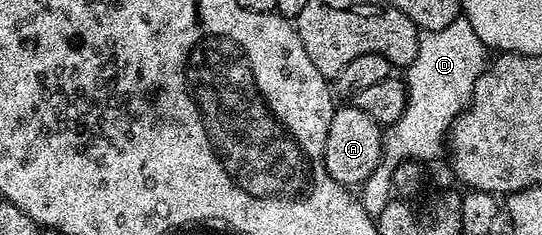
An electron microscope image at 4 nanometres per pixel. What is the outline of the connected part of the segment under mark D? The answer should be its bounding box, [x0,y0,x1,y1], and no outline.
[361,16,489,219]

